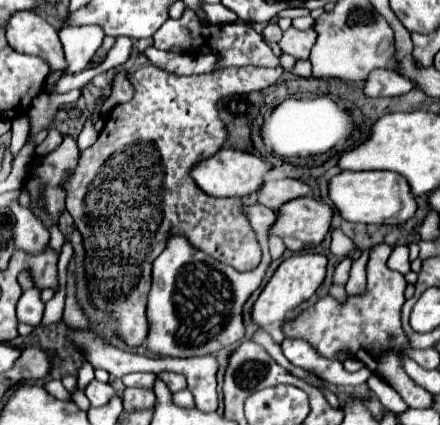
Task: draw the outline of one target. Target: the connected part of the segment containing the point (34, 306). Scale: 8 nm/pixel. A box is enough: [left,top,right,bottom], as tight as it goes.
[17,274,43,326]

